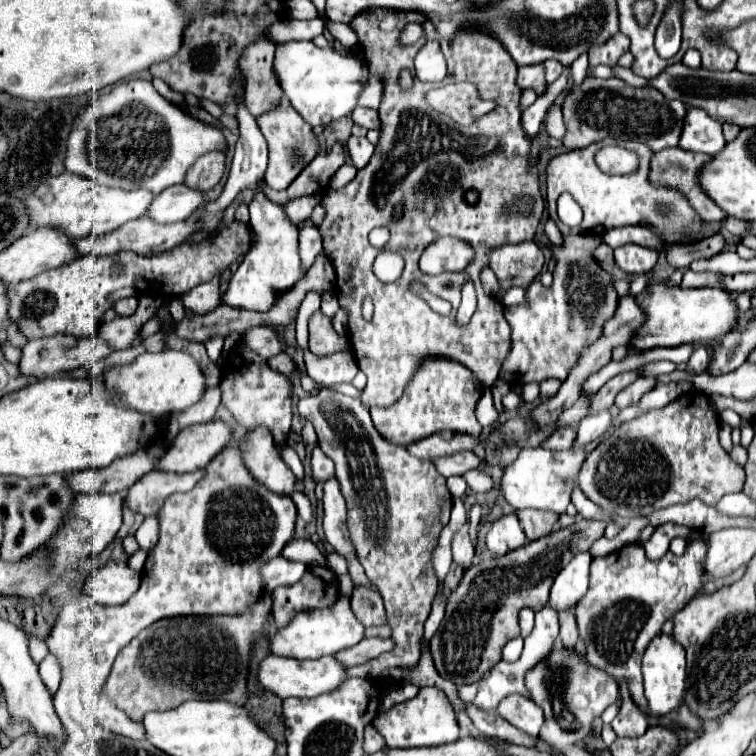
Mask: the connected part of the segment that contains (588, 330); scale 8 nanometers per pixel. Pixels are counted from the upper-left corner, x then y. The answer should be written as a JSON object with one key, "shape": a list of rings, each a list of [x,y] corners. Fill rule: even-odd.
{"shape":[[[564,236],[564,248],[552,248],[556,258],[552,286],[537,290],[539,282],[535,279],[526,289],[526,302],[506,308],[504,316],[512,328],[512,348],[502,362],[502,380],[510,384],[548,378],[564,382],[584,348],[602,336],[604,324],[616,314],[620,296],[614,290],[614,278],[592,258],[594,242],[598,242],[598,236]]]}

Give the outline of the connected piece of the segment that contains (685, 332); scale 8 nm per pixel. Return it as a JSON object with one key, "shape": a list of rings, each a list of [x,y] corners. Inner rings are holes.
{"shape":[[[658,284],[642,292],[638,300],[642,300],[642,308],[650,312],[650,316],[646,316],[646,328],[638,332],[638,338],[634,336],[634,346],[640,350],[720,342],[728,332],[736,328],[738,322],[738,306],[734,302],[734,296],[722,288],[668,288],[666,284]]]}

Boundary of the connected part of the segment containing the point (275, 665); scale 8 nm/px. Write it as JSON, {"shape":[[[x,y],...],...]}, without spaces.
{"shape":[[[268,656],[260,664],[258,680],[266,690],[272,690],[280,698],[314,698],[320,694],[334,692],[342,686],[346,678],[346,668],[334,656],[324,656],[318,660],[296,660],[296,658],[282,658],[282,656]]]}

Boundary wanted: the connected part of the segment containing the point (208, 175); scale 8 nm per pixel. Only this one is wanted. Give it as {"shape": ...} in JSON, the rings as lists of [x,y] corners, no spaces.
{"shape":[[[210,152],[202,156],[194,168],[186,174],[186,184],[194,188],[206,188],[210,190],[214,184],[220,182],[220,178],[226,172],[226,154],[224,152]]]}

